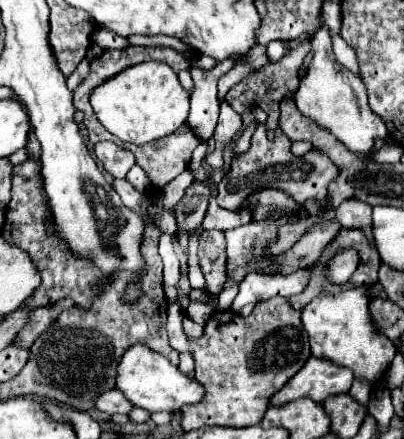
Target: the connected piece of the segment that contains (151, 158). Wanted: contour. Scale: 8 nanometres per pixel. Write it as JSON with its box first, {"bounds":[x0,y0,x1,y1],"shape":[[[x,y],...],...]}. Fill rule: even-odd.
{"bounds":[120,126,198,190],"shape":[[[180,126],[170,136],[154,140],[152,144],[134,146],[134,144],[120,144],[134,152],[136,164],[144,168],[152,190],[162,190],[172,178],[188,168],[194,148],[198,146],[198,136],[192,132],[190,126]]]}

